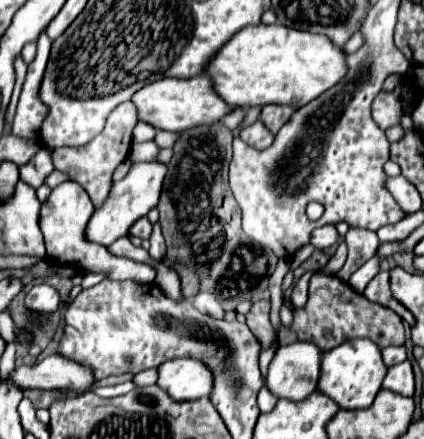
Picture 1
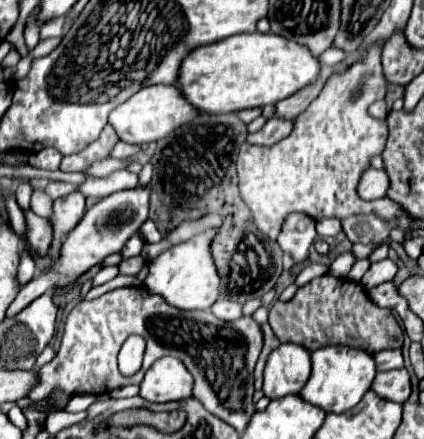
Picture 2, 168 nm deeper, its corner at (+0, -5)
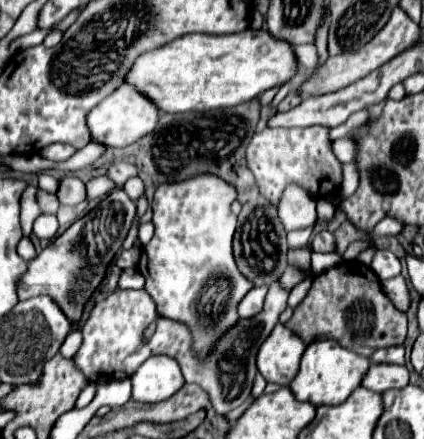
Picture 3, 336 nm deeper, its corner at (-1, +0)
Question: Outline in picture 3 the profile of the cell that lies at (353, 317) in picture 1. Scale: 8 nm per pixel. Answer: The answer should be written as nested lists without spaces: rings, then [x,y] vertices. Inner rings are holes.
[[[344,260],[342,264],[316,274],[306,298],[294,308],[286,326],[298,334],[304,344],[332,338],[342,346],[370,358],[374,350],[404,344],[406,340],[406,314],[394,308],[380,288],[376,274],[358,260]]]

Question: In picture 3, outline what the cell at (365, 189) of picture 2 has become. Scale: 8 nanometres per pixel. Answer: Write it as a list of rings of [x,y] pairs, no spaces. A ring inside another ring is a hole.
[[[354,162],[350,164],[344,164],[344,180],[342,180],[342,186],[340,186],[340,196],[346,198],[346,196],[352,196],[358,188],[358,168]]]

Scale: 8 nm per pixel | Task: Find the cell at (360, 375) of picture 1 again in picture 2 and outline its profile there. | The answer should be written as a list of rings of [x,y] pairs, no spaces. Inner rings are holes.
[[[345,345],[337,347],[321,347],[311,353],[311,377],[301,389],[301,399],[311,405],[321,407],[327,413],[345,413],[353,409],[361,397],[369,391],[375,379],[375,361],[369,353],[361,349],[351,349]]]

